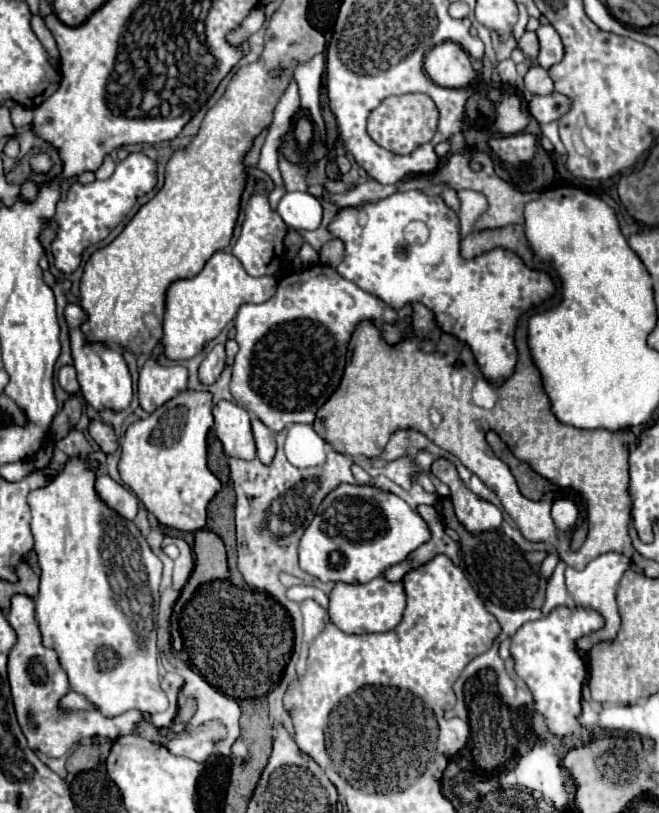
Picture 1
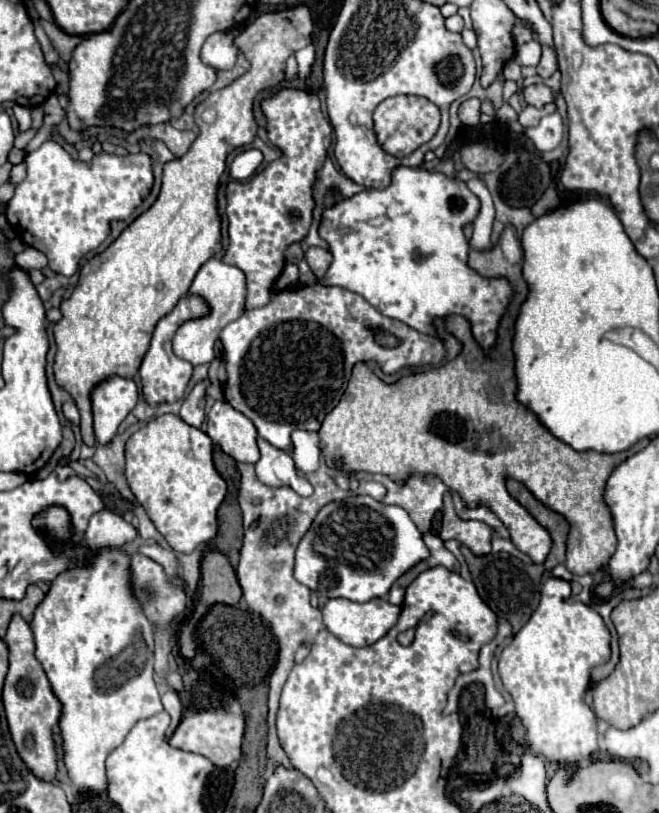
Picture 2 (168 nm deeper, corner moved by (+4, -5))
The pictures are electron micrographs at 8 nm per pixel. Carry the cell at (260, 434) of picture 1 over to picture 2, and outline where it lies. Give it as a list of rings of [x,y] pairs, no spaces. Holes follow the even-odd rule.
[[[258,436],[258,448],[260,448],[260,460],[256,462],[256,476],[260,482],[268,486],[290,486],[300,496],[312,494],[310,482],[296,474],[294,462],[288,452],[274,448],[260,436]]]

